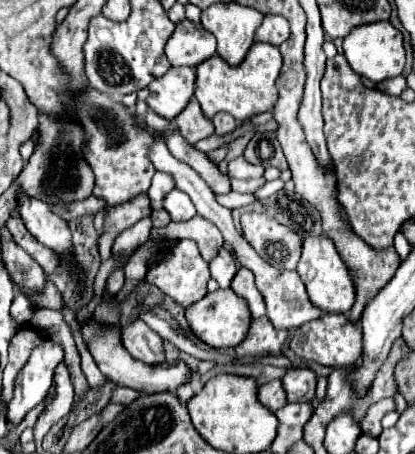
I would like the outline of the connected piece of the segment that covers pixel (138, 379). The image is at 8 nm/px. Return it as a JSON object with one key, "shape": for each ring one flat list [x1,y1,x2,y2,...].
{"shape":[[86,322,82,328,82,336,88,344,90,354,94,356,98,368,102,370,102,374,116,382,118,386,128,386,134,390,140,390,144,394,156,394,156,392,174,392,178,386,182,386,188,378,188,366,184,362,176,362,176,364,158,364,158,366,148,366,142,364,138,360,134,360,126,348,120,342,120,332,116,328,106,328,100,326,96,322]]}

